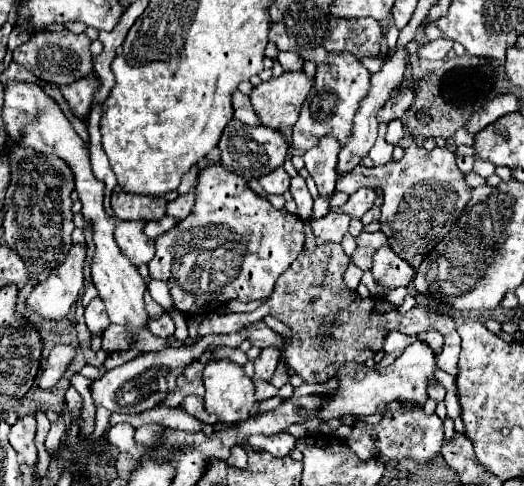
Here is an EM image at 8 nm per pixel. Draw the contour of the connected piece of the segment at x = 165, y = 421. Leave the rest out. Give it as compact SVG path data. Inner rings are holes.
M157 405L151 411L139 414L122 414L114 412L111 414L110 426L118 423L129 423L131 427L141 427L143 423L159 423L165 427L173 427L173 429L183 429L183 431L201 431L203 423L195 417L191 417L189 413L181 411L181 409L173 409L167 405Z

